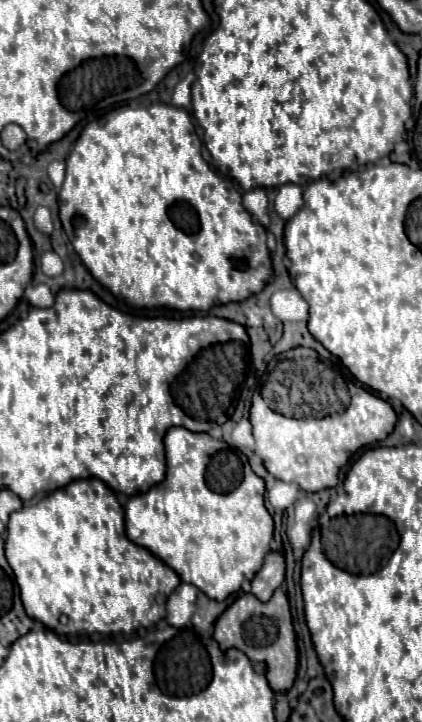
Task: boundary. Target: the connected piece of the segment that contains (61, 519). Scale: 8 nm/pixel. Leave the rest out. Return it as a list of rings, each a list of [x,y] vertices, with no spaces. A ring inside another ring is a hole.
[[[76,479],[72,481],[72,493],[70,489],[58,489],[48,497],[24,505],[20,513],[12,513],[8,521],[6,559],[14,571],[28,617],[40,621],[62,637],[88,637],[94,633],[132,635],[142,627],[152,627],[154,595],[158,623],[166,617],[170,591],[180,585],[180,577],[168,565],[126,537],[124,509],[100,479]],[[62,615],[68,617],[66,625],[60,623]]]

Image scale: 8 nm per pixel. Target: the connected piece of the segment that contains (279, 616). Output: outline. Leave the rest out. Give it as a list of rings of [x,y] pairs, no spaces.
[[[280,587],[272,595],[268,603],[260,603],[254,595],[246,593],[238,597],[216,621],[214,639],[222,649],[236,647],[240,649],[252,663],[266,665],[266,679],[274,693],[286,693],[296,677],[298,653],[296,653],[296,637],[290,617],[290,605],[286,599],[286,591]]]

